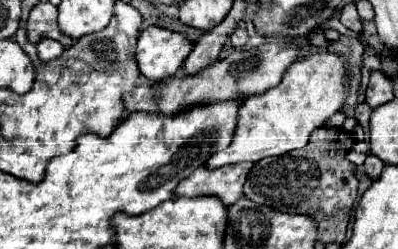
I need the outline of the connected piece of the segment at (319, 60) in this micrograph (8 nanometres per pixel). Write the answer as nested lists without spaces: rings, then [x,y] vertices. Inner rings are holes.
[[[313,53],[301,61],[295,61],[293,67],[283,73],[283,79],[277,87],[249,97],[239,107],[237,129],[231,145],[211,155],[205,167],[219,169],[223,165],[233,165],[241,161],[255,163],[265,157],[285,155],[293,149],[305,147],[311,131],[321,127],[325,119],[329,119],[335,111],[343,107],[343,101],[347,97],[343,81],[343,61],[345,59],[335,53]]]

